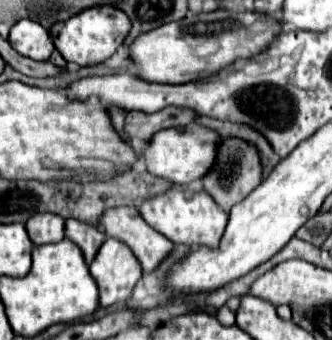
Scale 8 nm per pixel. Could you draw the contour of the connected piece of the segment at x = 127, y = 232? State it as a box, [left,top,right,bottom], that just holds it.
[100,206,172,272]

